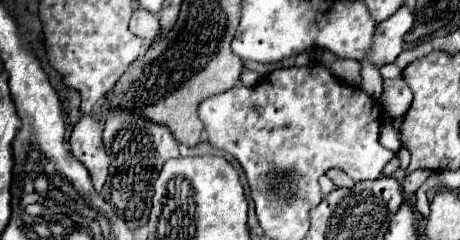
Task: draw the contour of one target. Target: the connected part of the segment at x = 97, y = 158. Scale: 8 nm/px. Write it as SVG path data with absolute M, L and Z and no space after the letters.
M83 116L75 124L73 134L69 138L71 154L89 170L89 176L97 192L101 192L109 168L109 156L103 148L101 132L103 132L103 122L99 122L93 116Z

